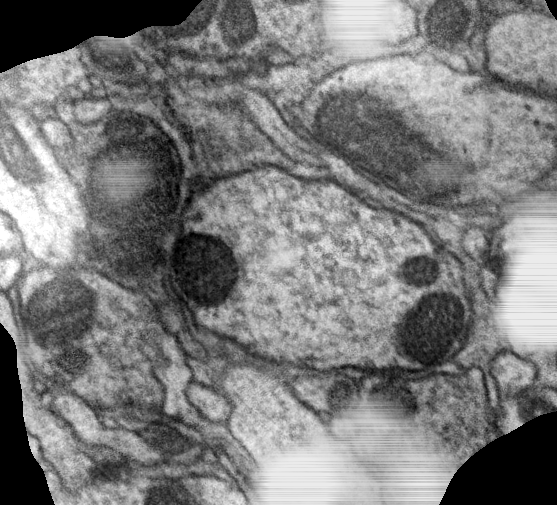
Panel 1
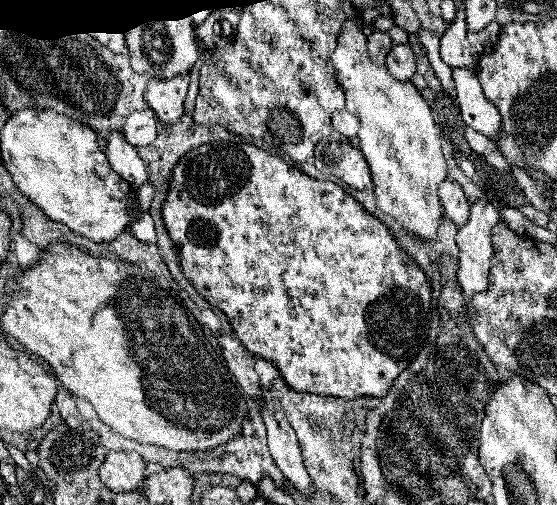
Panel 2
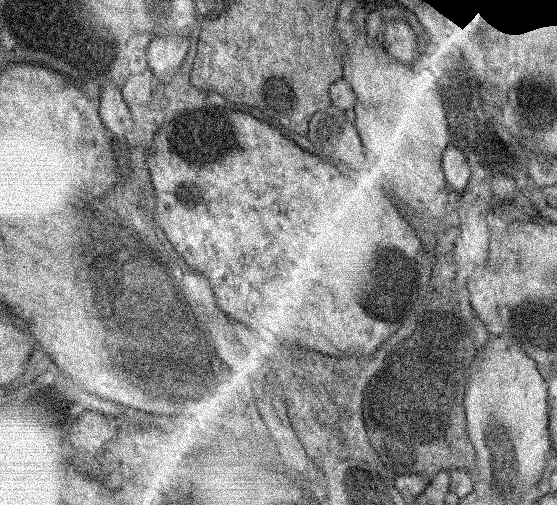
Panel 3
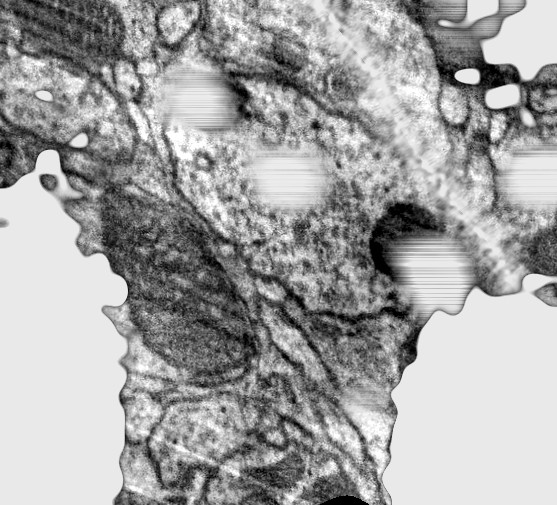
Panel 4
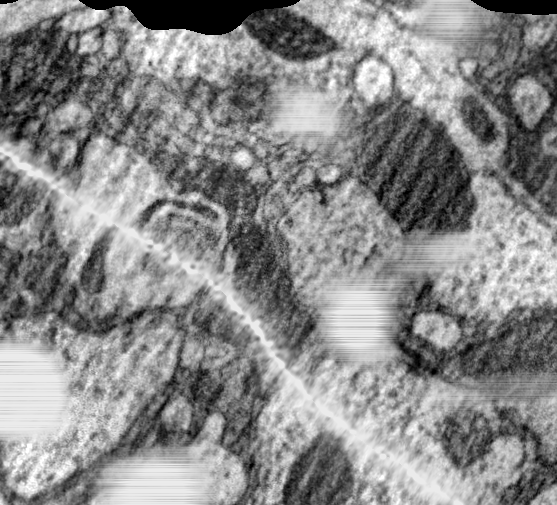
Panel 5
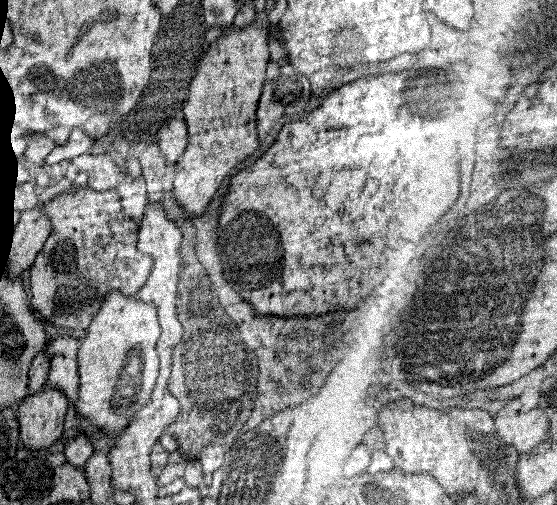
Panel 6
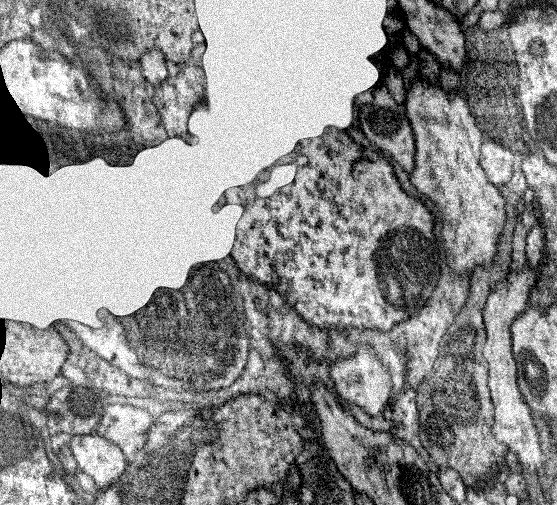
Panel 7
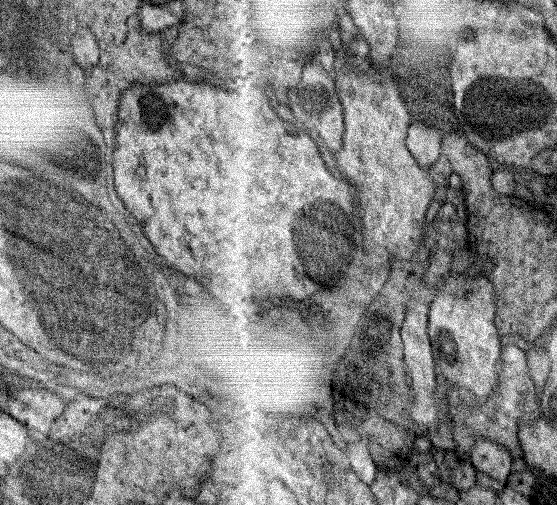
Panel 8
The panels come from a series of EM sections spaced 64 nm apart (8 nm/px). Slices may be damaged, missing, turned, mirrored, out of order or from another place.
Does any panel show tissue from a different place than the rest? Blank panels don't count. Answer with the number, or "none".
5

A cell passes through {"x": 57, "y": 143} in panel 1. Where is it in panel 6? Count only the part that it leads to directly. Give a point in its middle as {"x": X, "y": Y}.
{"x": 158, "y": 456}

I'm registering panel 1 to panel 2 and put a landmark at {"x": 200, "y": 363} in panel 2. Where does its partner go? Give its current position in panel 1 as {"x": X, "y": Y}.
{"x": 370, "y": 150}

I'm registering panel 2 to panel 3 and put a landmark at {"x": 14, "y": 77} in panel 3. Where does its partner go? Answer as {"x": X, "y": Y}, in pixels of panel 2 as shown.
{"x": 17, "y": 124}

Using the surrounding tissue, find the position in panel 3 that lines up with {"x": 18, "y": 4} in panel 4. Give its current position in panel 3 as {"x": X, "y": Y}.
{"x": 13, "y": 12}

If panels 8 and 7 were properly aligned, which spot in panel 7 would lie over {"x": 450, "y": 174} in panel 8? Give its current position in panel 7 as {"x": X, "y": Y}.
{"x": 524, "y": 190}

